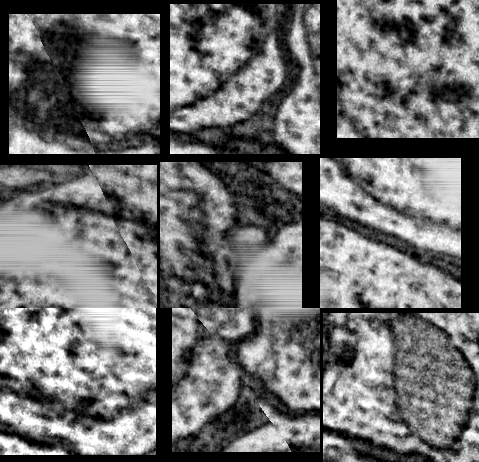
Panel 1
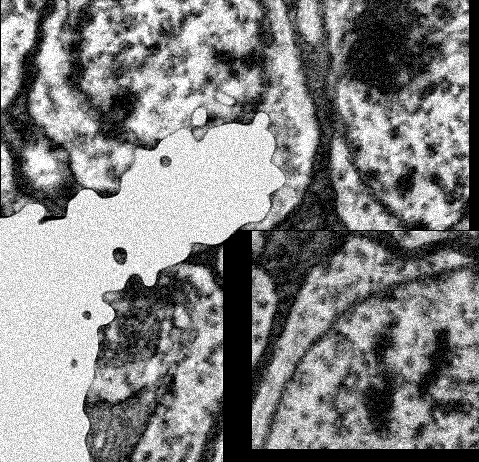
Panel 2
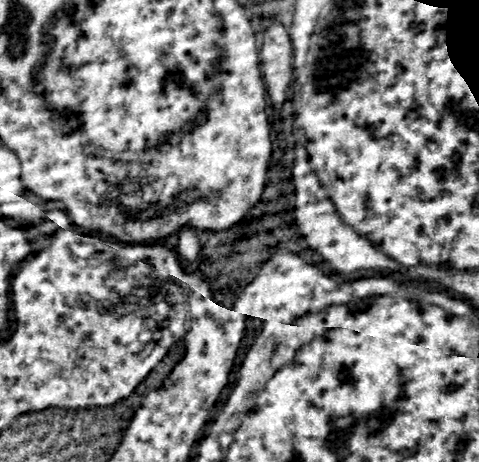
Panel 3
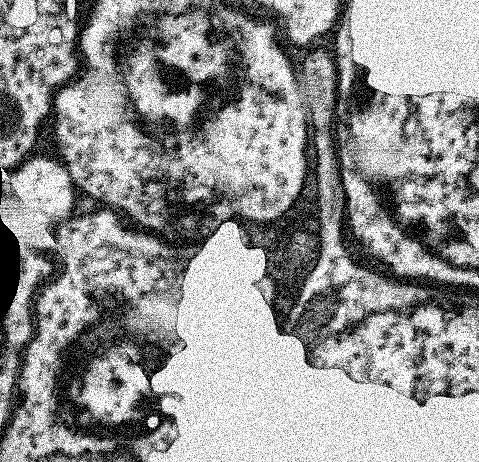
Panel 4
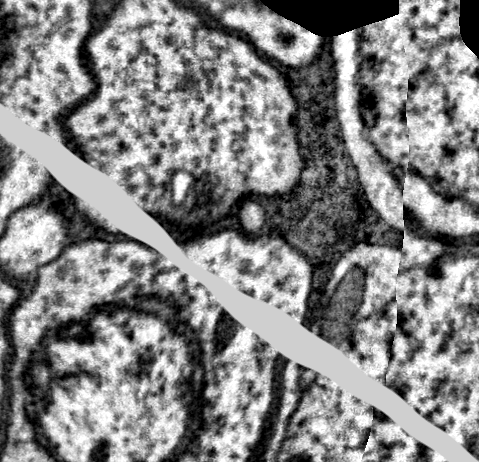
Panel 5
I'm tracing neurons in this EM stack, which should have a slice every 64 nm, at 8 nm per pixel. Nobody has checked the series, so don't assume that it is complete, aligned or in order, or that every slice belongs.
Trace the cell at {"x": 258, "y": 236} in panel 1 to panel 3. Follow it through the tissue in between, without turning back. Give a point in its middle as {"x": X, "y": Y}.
{"x": 190, "y": 248}

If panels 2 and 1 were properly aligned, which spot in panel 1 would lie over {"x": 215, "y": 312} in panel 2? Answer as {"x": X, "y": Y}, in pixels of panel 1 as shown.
{"x": 288, "y": 247}

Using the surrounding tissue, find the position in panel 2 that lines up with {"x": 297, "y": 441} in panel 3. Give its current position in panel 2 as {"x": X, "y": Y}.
{"x": 339, "y": 409}

